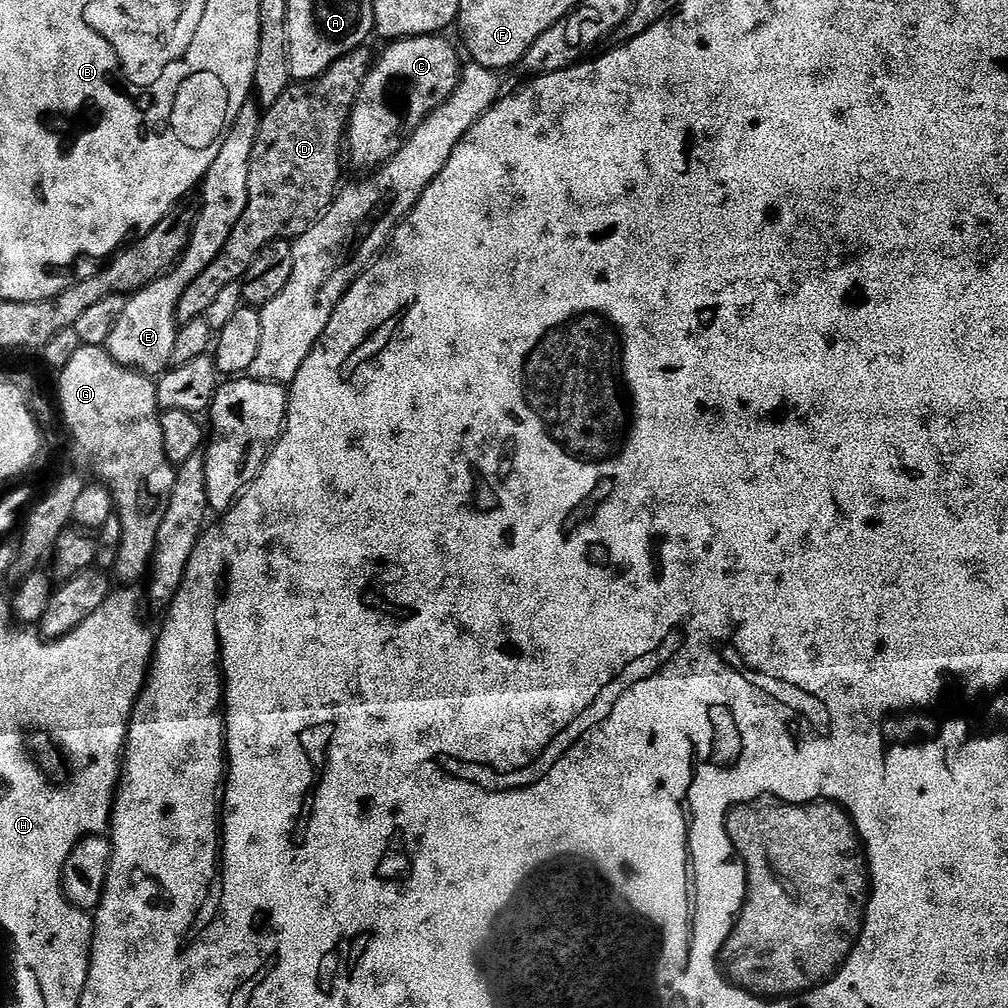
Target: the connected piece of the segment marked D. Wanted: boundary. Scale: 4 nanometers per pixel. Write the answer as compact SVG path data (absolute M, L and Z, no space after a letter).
M368 46L355 48L350 54L346 54L342 58L338 58L338 62L334 62L320 76L315 76L312 80L301 80L288 85L288 89L282 94L282 98L278 98L278 102L274 102L274 106L270 106L260 118L260 129L258 130L258 138L254 142L254 150L250 158L250 198L246 206L246 214L242 214L242 218L238 222L238 226L234 226L234 230L230 234L230 238L226 242L226 246L222 250L222 254L218 254L218 258L214 258L214 262L210 262L210 266L206 266L206 270L202 270L202 274L198 274L198 278L194 278L194 282L190 282L190 286L186 286L186 294L182 294L182 299L178 302L178 310L176 311L177 325L189 324L195 320L207 317L210 305L215 301L218 290L224 289L231 284L239 284L243 280L246 270L250 270L250 266L254 262L254 258L260 253L265 246L272 244L275 240L295 241L296 237L306 234L306 230L310 230L310 226L314 226L326 214L328 207L335 202L337 195L342 187L340 181L340 156L342 160L342 149L346 144L346 133L348 130L348 119L352 113L352 107L356 101L356 96L360 92L362 82L366 78L366 74L372 69L374 63L374 52L368 49Z

